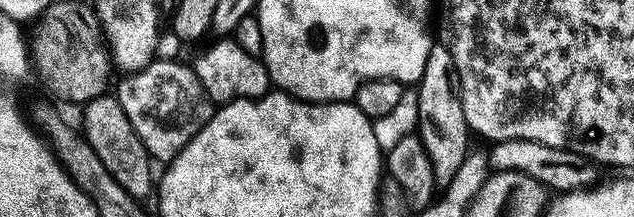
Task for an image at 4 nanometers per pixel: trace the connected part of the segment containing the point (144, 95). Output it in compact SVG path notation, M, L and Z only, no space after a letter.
M153 60L151 65L129 76L125 85L115 86L114 95L122 103L138 139L146 147L153 162L167 163L176 158L198 135L214 112L214 103L204 92L200 80L191 68L179 65L176 61Z

